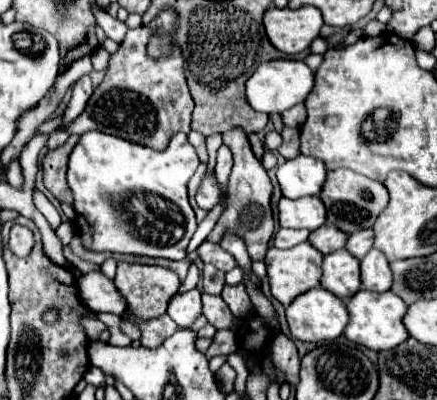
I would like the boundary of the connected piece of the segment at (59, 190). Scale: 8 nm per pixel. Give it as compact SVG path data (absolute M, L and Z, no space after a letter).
M71 135L69 141L65 141L65 145L49 151L43 159L43 183L45 187L61 201L67 203L69 207L73 207L73 193L67 185L65 173L67 173L67 159L71 149L75 147L79 135Z

